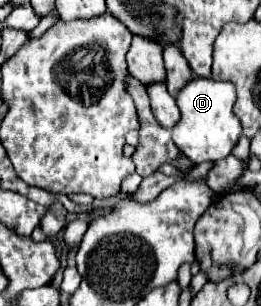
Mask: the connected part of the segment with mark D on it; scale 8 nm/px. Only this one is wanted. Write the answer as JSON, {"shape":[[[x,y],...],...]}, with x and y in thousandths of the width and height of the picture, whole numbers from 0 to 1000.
{"shape":[[[751,252],[682,310],[682,350],[697,369],[690,402],[659,422],[659,454],[697,507],[713,507],[743,539],[782,526],[835,526],[889,500],[920,454],[927,415],[889,350],[904,337],[904,291],[889,271]]]}

